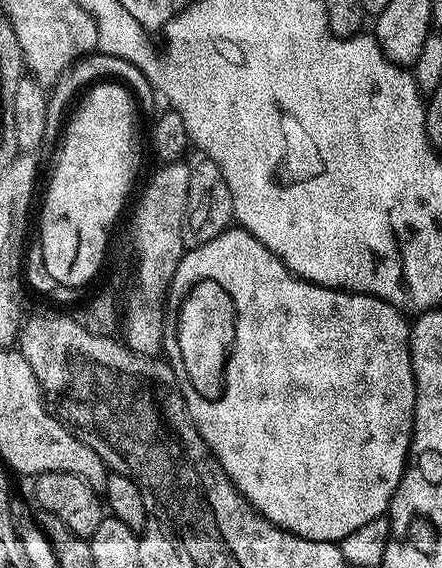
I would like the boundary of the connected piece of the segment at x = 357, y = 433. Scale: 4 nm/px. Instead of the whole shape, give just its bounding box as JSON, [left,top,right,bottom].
[172,227,417,543]

